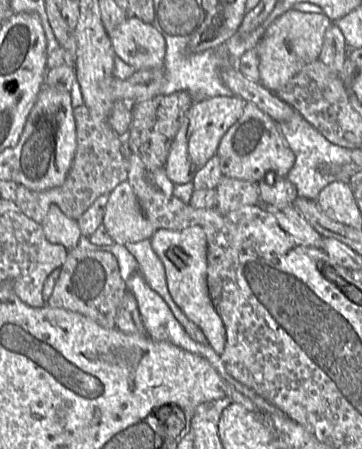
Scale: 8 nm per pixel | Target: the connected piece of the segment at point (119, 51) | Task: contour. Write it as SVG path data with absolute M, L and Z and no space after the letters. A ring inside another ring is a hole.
M129 16L109 36L116 57L136 71L164 67L166 42L152 23Z

